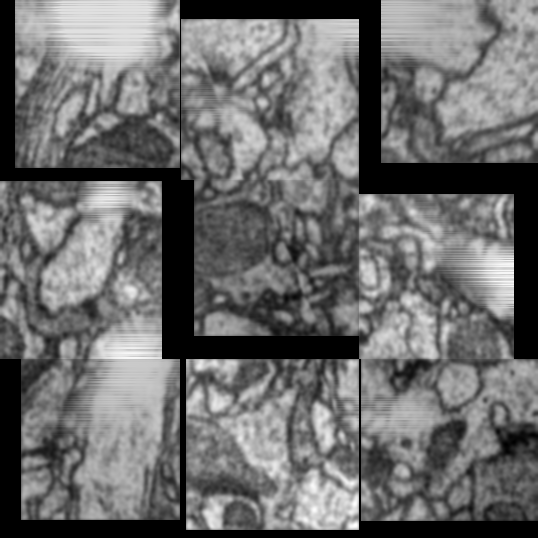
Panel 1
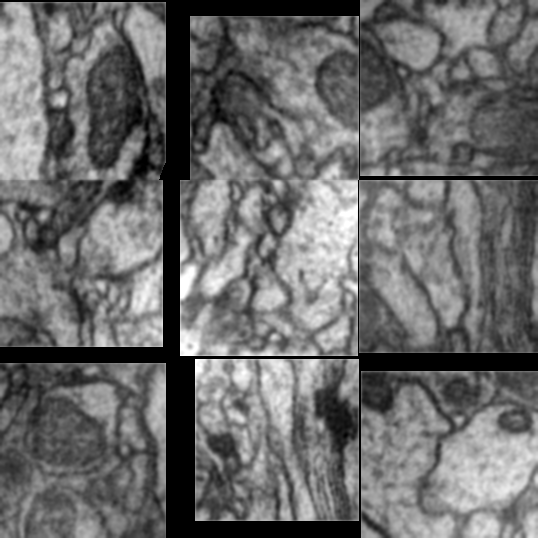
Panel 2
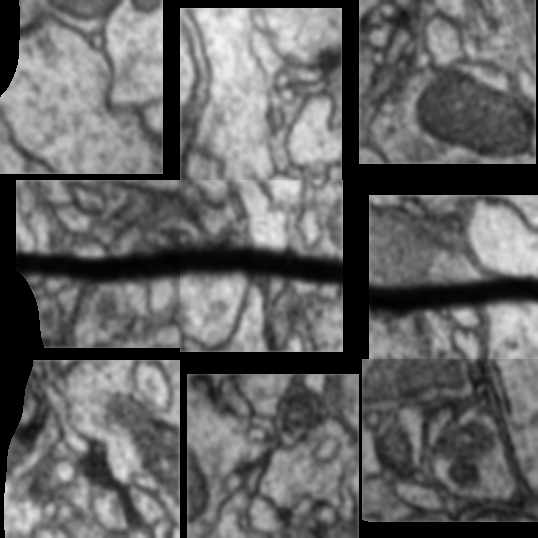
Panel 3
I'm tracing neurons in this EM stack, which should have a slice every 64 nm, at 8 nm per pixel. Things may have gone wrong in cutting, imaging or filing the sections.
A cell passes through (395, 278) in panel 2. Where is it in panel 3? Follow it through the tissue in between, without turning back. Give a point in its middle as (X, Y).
(499, 236)

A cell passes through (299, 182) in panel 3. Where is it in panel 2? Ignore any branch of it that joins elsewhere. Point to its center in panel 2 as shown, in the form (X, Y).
(412, 44)

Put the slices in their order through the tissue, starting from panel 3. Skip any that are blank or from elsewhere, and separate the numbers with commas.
3, 1, 2

